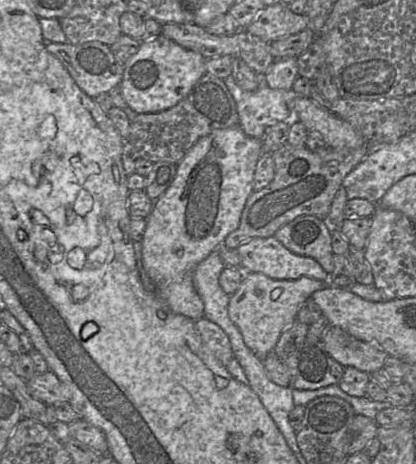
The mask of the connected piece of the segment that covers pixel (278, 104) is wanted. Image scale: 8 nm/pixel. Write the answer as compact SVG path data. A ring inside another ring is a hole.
M256 74L258 87L255 91L241 89L232 76L223 79L234 98L239 116L239 126L250 137L263 139L265 129L285 121L288 126L298 121L292 117L293 90L278 90L268 86L264 74Z

